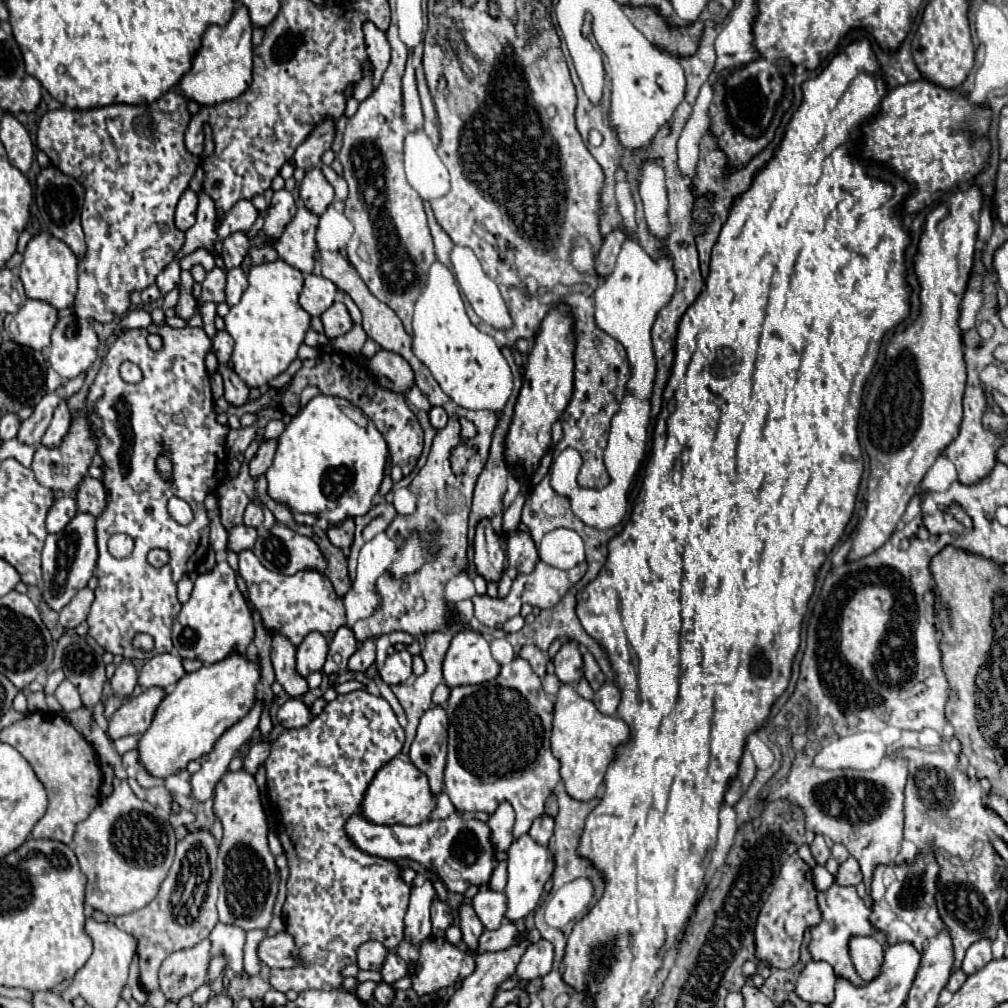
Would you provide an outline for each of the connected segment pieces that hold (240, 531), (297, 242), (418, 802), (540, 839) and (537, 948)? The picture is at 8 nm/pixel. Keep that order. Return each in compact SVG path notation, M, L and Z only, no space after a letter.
M239 524L239 526L235 526L235 528L231 528L231 530L229 530L227 550L235 552L235 554L239 554L239 552L243 552L243 550L253 548L255 540L257 540L257 530L255 530L255 528L247 528L247 526Z
M299 208L291 222L285 226L283 234L279 238L267 240L279 254L281 260L289 262L301 272L311 272L315 264L315 230L317 230L319 218L307 208Z
M393 758L387 762L369 784L363 800L361 800L361 816L373 824L403 824L417 826L425 822L435 810L435 796L431 796L427 778L411 764L401 758Z
M541 816L539 820L533 822L533 826L531 826L531 830L529 830L529 836L531 836L537 844L547 846L549 840L551 840L551 836L553 836L553 820L551 820L549 816Z
M541 938L537 944L531 944L521 956L517 964L517 976L523 982L539 980L545 974L549 974L551 962L553 962L553 944Z

